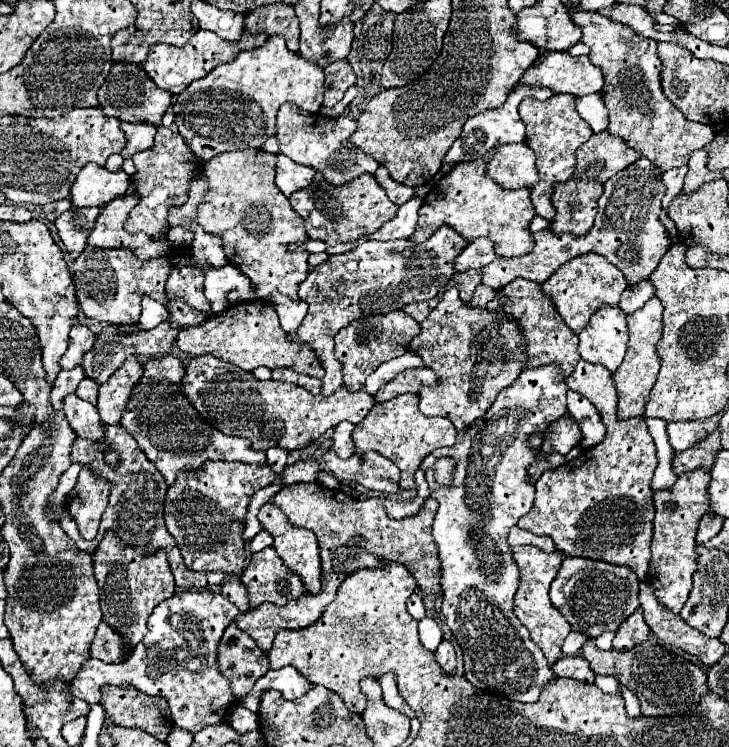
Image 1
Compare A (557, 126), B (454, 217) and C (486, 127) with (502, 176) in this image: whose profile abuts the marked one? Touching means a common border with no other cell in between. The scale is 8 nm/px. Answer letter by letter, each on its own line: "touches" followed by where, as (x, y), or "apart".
A: touches (534, 163)
B: touches (498, 182)
C: touches (513, 142)

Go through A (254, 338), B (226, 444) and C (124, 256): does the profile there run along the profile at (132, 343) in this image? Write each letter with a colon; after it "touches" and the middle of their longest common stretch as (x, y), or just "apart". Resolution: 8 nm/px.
A: touches (176, 338)
B: touches (158, 356)
C: touches (122, 325)

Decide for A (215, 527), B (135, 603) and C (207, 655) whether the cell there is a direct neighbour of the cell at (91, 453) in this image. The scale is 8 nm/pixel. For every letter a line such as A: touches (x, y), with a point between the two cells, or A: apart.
A: touches (179, 547)
B: touches (140, 554)
C: touches (197, 589)

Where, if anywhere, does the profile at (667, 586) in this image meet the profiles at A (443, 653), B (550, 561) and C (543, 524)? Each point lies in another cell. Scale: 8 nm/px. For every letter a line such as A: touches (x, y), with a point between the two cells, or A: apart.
A: apart
B: apart
C: touches (652, 535)

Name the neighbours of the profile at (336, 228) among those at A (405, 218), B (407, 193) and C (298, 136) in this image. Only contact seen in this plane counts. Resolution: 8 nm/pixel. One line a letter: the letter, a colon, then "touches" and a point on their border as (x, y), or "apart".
A: touches (384, 224)
B: touches (384, 191)
C: touches (345, 183)

